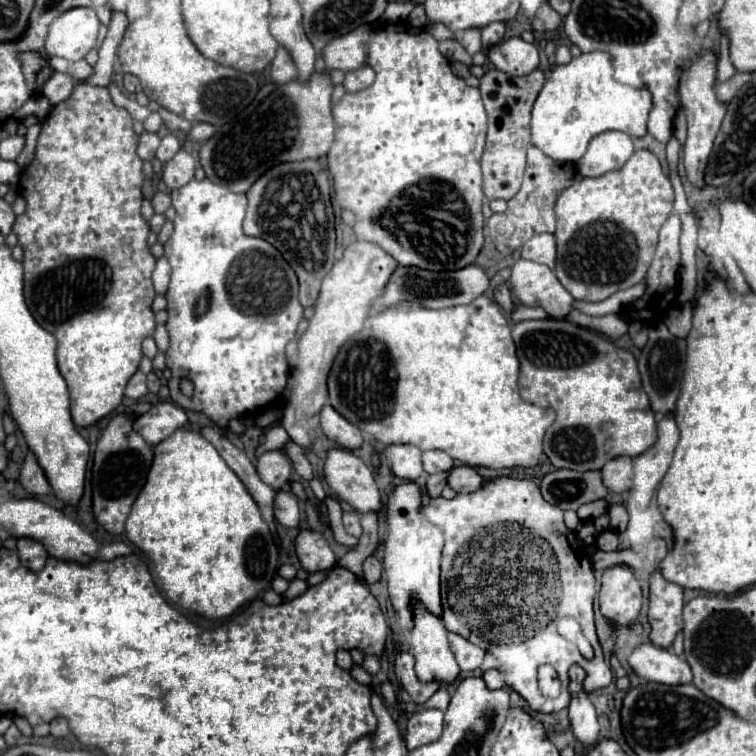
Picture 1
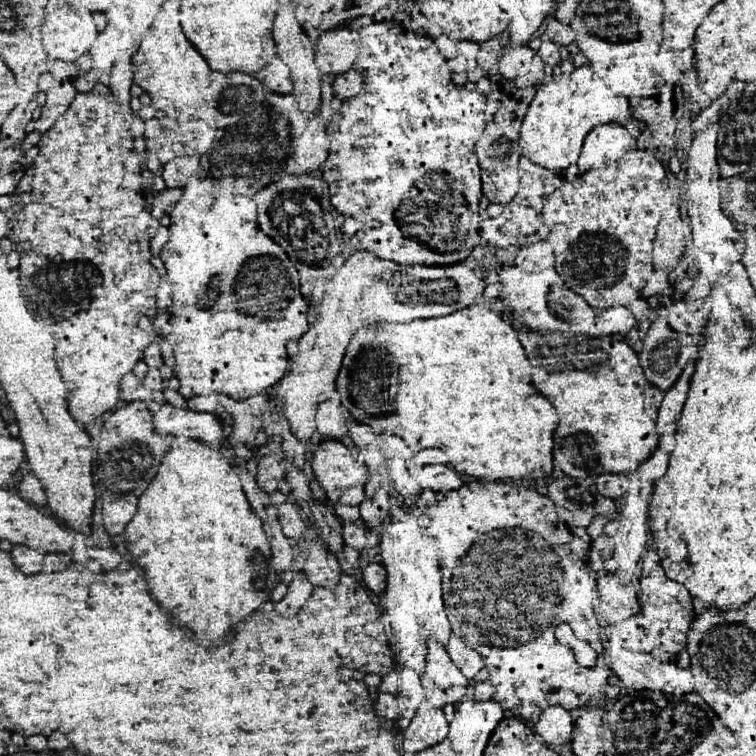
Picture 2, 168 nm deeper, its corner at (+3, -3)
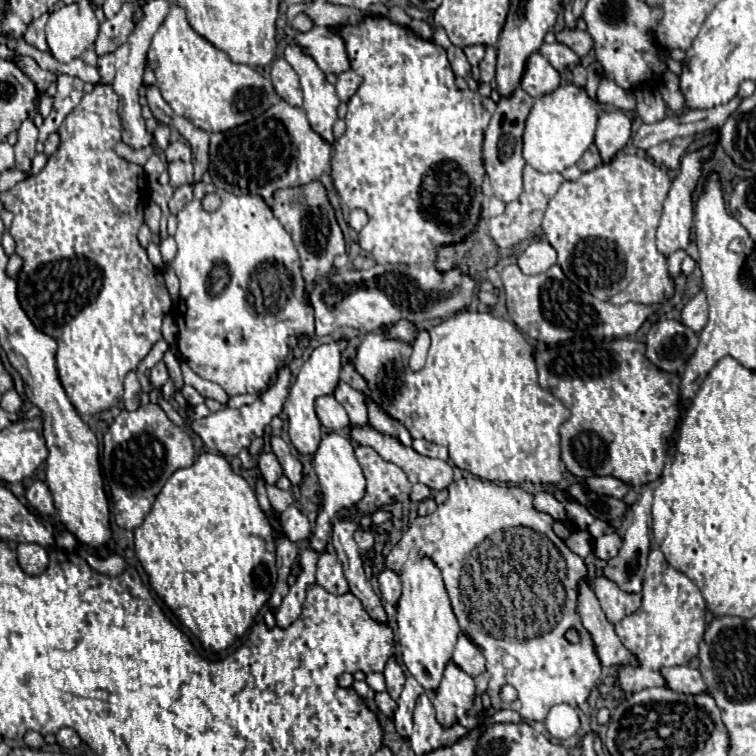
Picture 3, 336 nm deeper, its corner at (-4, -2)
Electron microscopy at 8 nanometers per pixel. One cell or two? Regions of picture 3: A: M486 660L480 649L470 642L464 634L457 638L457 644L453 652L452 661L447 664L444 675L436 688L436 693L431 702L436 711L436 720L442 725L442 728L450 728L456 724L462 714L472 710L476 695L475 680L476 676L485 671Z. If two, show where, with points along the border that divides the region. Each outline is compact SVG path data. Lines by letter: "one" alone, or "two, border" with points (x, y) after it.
A: two, border (450, 661), (462, 669), (473, 678)

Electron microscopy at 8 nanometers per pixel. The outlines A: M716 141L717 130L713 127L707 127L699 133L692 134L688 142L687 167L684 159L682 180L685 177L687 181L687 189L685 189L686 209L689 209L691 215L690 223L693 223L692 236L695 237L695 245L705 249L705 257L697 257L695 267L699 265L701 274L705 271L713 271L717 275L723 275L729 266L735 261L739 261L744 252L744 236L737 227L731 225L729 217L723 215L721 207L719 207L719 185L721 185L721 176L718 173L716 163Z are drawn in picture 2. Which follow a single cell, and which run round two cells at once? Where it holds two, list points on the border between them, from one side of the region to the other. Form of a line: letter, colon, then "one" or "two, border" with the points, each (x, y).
A: one

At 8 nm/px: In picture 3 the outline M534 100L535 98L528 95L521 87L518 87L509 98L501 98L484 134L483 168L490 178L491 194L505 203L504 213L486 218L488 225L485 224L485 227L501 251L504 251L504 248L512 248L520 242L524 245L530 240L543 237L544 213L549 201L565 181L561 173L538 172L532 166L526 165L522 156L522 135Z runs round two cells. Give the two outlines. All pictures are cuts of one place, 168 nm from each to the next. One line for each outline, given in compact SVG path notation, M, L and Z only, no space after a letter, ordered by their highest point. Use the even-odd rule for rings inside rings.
M518 87L512 96L501 98L498 101L498 108L494 111L494 116L486 127L484 146L482 146L483 168L485 168L485 174L490 178L491 194L504 203L518 199L522 193L523 169L526 165L522 156L522 135L534 100L535 98Z
M525 165L523 169L523 189L518 199L505 203L503 214L486 218L488 225L485 224L485 227L501 251L504 251L504 248L512 248L520 242L523 242L522 245L524 245L530 240L543 237L542 220L544 213L546 213L549 201L555 196L564 181L565 178L562 177L561 173L542 173L532 166Z

